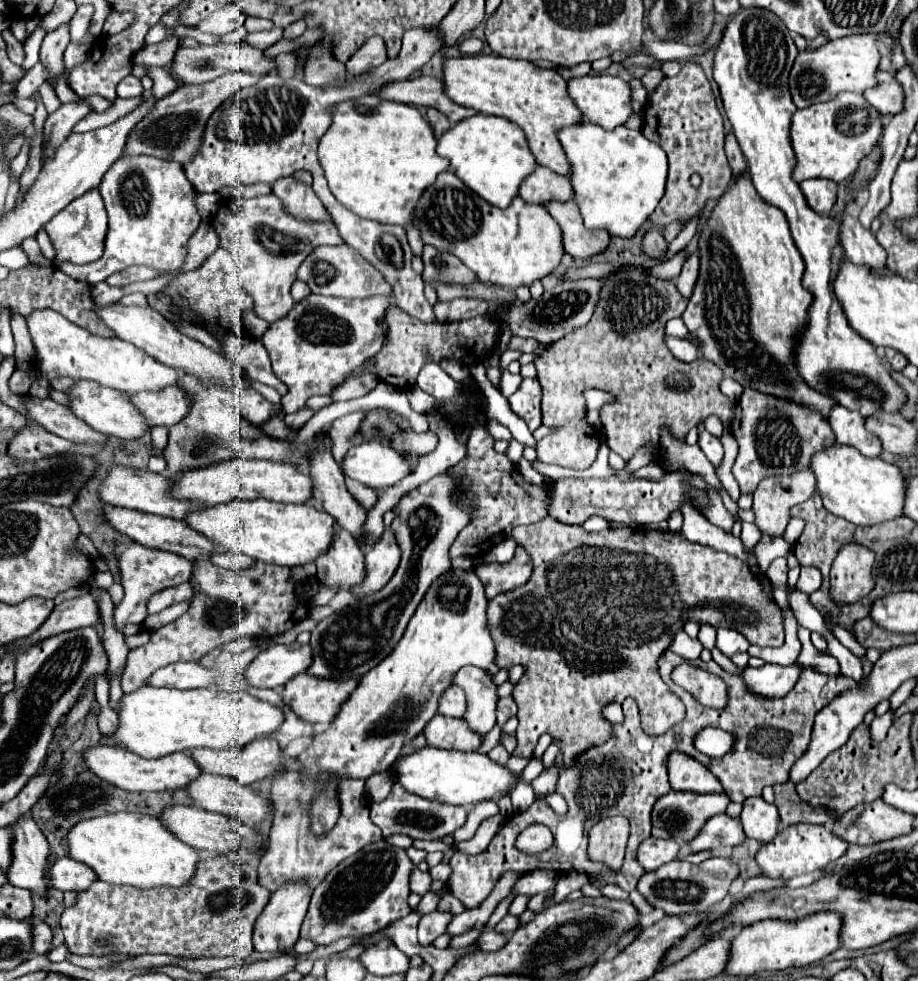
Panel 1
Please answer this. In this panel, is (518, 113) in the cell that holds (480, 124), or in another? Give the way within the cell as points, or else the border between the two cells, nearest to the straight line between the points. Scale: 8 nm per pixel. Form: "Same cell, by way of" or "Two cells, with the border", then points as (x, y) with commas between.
Two cells, with the border (476, 112), (505, 117), (505, 119), (510, 119), (515, 125), (519, 125), (525, 132), (529, 149), (536, 159), (536, 164)

